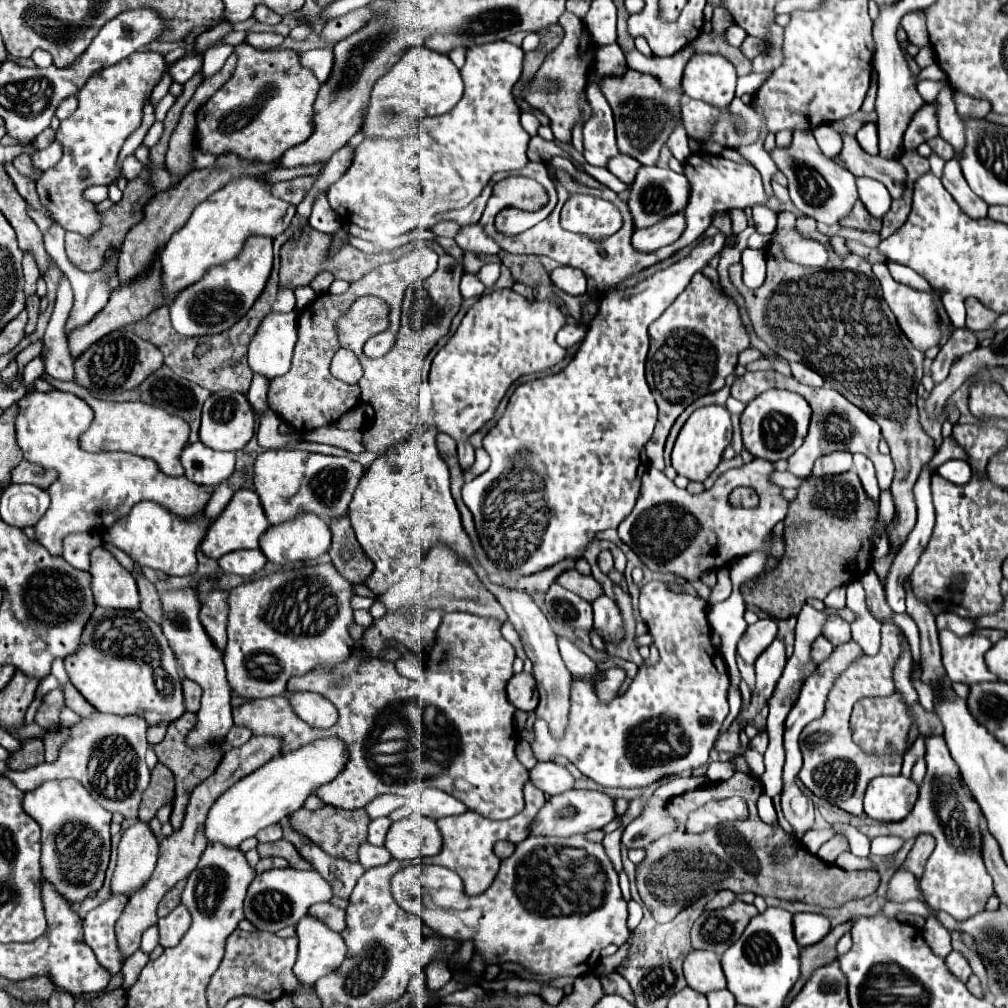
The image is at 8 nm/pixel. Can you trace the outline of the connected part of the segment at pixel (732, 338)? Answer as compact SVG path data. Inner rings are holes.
M696 273L678 299L650 325L646 381L660 409L654 435L646 445L651 467L664 470L664 445L674 421L692 401L724 387L726 377L738 365L738 355L746 347L750 347L750 339L736 303L724 291L718 291L708 277Z

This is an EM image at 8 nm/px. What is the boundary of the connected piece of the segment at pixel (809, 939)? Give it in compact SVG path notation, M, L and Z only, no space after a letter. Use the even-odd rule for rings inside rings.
M796 913L792 917L792 927L794 927L794 939L800 947L818 943L832 929L830 921L818 913Z

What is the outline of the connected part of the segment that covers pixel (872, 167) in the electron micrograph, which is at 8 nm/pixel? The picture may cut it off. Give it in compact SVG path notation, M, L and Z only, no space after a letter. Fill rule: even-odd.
M842 135L844 149L840 151L840 161L856 177L872 177L886 185L892 199L900 199L906 183L906 169L898 159L880 159L868 155L852 135Z

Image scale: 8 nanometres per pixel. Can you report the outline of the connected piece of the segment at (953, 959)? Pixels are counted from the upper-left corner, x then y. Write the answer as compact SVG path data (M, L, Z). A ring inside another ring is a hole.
M952 951L952 953L946 957L946 967L948 967L948 971L950 971L956 979L960 979L962 983L966 983L966 979L972 975L972 969L970 969L968 961L966 961L958 951Z

